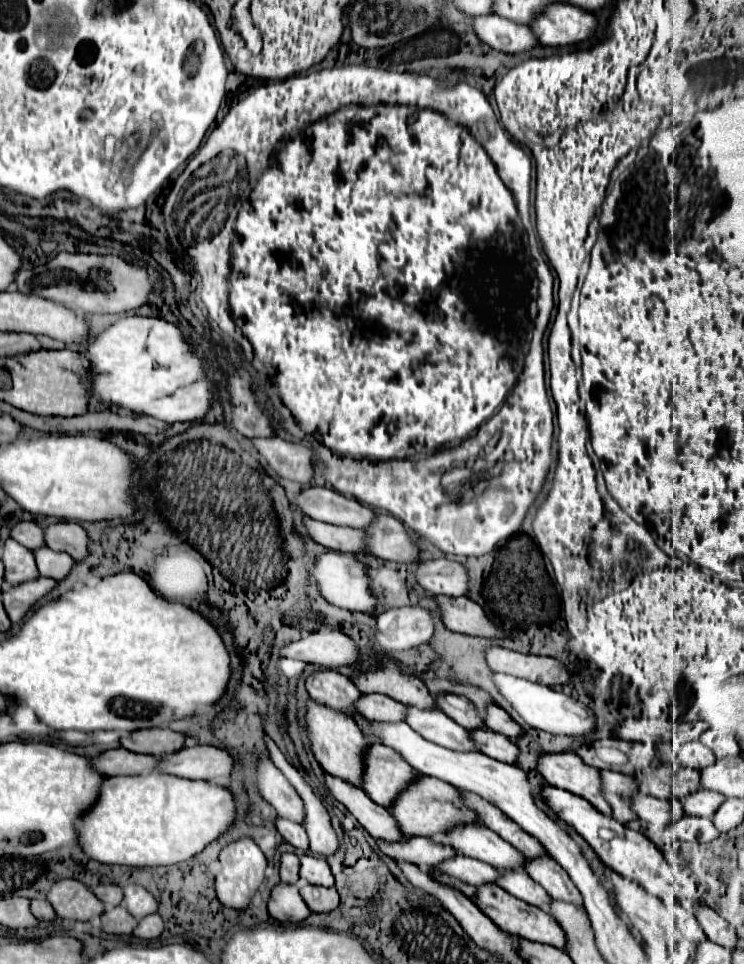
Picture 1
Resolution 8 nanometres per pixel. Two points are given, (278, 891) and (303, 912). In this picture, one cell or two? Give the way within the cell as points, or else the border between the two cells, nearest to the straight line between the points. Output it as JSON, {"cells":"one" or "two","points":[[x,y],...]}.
{"cells":"one","points":[[291,901]]}

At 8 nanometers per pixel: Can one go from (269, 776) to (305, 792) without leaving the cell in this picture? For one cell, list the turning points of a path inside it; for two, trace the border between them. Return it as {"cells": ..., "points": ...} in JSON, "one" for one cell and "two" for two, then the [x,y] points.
{"cells":"two","points":[[269,758],[279,770],[283,771],[287,780],[291,781],[295,790],[298,790],[299,796],[303,799],[306,806],[306,818],[303,825]]}

